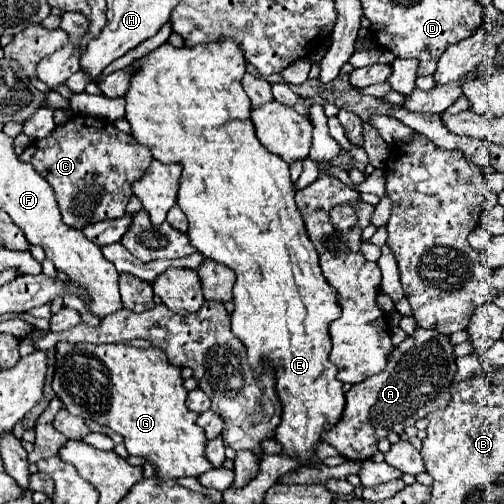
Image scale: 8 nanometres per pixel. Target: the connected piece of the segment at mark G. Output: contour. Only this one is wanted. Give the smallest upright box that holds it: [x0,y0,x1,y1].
[52,339,212,479]

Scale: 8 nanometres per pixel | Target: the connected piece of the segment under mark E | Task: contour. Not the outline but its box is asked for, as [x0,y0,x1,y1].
[124,39,344,465]

